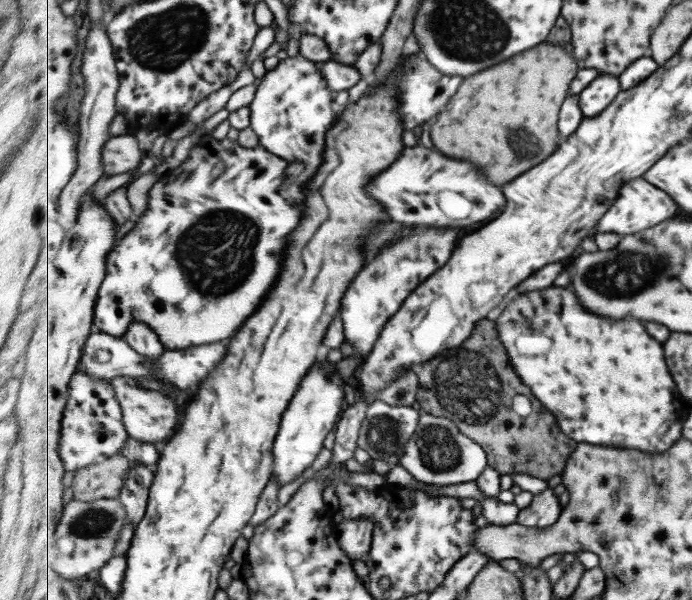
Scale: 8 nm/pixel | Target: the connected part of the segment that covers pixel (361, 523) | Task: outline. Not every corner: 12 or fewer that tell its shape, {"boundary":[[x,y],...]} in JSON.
{"boundary":[[343,520],[341,548],[351,560],[372,550],[375,521]]}

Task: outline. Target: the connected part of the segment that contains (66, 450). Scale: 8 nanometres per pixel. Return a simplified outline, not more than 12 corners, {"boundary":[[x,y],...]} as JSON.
{"boundary":[[77,371],[60,455],[76,470],[119,454],[130,436],[109,380]]}

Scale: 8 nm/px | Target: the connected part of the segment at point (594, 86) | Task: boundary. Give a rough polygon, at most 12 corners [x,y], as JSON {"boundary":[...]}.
{"boundary":[[598,75],[580,94],[587,118],[623,90],[617,75]]}

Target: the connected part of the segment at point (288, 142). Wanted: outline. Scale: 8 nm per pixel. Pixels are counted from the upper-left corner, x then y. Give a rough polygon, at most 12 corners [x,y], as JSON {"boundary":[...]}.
{"boundary":[[298,53],[266,71],[249,104],[260,145],[299,178],[323,168],[335,91]]}

